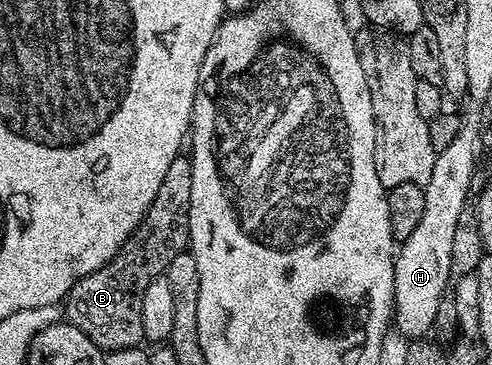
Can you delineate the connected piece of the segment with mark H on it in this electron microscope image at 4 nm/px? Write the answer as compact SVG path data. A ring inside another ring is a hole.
M425 200L424 215L420 218L420 222L416 226L416 230L410 232L408 237L405 239L404 248L399 249L399 252L395 255L394 261L394 311L392 313L392 318L394 321L394 326L397 331L402 332L407 338L422 338L425 337L426 333L431 326L437 323L439 306L442 304L442 297L447 293L448 288L446 288L448 282L451 283L452 277L450 274L451 270L451 252L452 243L455 241L456 230L458 229L459 216L463 209L467 207L468 202L465 200Z

